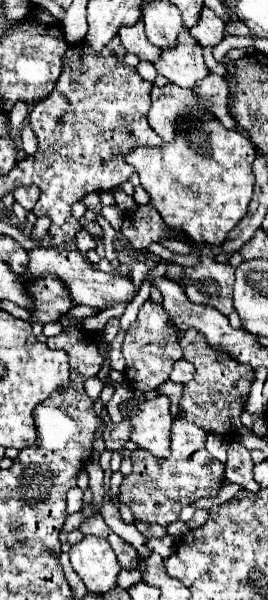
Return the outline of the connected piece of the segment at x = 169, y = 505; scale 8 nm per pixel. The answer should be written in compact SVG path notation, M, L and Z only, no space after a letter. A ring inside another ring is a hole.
M175 420L171 428L171 456L165 460L157 460L151 452L139 448L131 456L133 472L125 476L117 500L127 504L135 516L135 520L147 524L161 524L167 526L179 520L179 512L183 506L197 502L199 498L215 498L221 488L221 474L223 464L205 448L205 430L187 422Z

